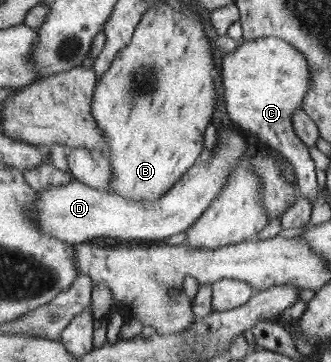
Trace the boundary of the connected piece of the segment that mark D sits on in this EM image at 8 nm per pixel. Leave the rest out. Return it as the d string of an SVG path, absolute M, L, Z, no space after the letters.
M231 125L217 128L215 149L212 150L214 158L198 159L157 201L125 199L117 193L99 191L75 179L67 184L47 185L39 190L39 201L34 206L34 223L39 224L39 231L45 235L71 244L95 242L98 237L158 242L185 232L206 214L230 181L234 169L251 155L253 148L248 145L247 137Z

